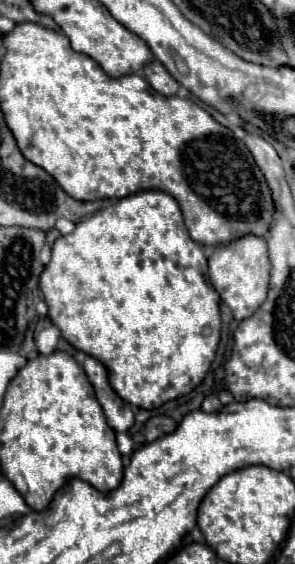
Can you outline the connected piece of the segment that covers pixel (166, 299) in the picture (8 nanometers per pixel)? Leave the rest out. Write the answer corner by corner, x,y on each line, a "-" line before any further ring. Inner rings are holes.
160,190
138,192
138,194
132,194
132,196
118,200
116,206
108,206
108,208
96,212
94,216
86,218
84,222
78,222
72,234
60,236
52,244
52,260
44,268
44,272
40,274
38,286
40,286
40,290
44,294
44,302
48,306
48,318
52,320
54,326
58,326
62,338
66,342
70,342
76,350
90,354
92,358
100,360
106,366
110,386
116,390
116,394
120,394
120,398
124,398
124,402
134,404
134,406
144,408
144,410
152,410
152,408
162,406
164,402
168,402
172,398
190,394
208,374
210,364
216,356
218,342
220,342
220,298
218,298
214,286
210,284
208,262
204,256
204,250
200,244
196,244
190,238
186,224
184,224
184,218
180,214
180,206
170,194
160,192

